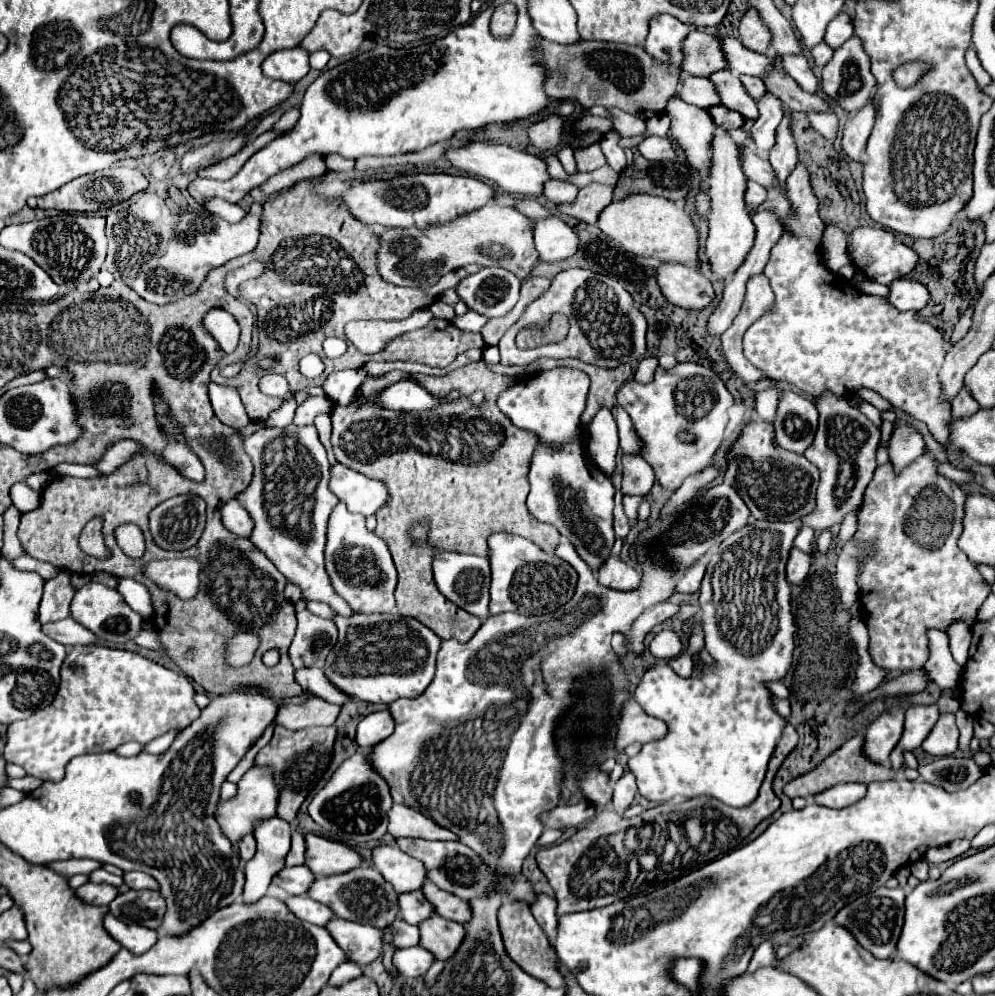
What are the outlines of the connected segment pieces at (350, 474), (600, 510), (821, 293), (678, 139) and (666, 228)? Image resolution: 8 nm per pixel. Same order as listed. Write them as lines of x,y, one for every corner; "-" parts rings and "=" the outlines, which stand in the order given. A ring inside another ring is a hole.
343,464
331,468
329,488
347,504
349,512
371,516
385,504
385,500
379,500
379,480
371,480
=
573,368
545,370
529,380
519,380
501,394
501,412
523,430
537,434
539,446
529,466
531,492
527,498
529,512
539,520
555,526
575,548
577,554
597,570
611,552
613,532
613,498
615,486
583,450
581,414
589,392
589,376
=
797,164
797,168
791,172
787,178
785,196
791,204
791,214
783,218
781,240
777,240
773,246
769,264
765,266
765,276
769,276
775,302
773,308
769,308
769,314
761,316
761,320
757,320
745,332
745,358
755,368
761,368
767,378
789,382
799,392
815,398
825,392
845,396
845,392
855,394
861,388
869,388
883,396
893,406
893,410
903,410
905,414
925,422
933,438
947,446
951,404
941,400
939,370
947,352
947,344
941,332
929,322
921,320
917,312
897,312
897,308
893,308
887,298
863,294
851,286
849,280
827,270
821,260
821,234
825,230
825,222
819,218
817,198
813,196
805,166
=
673,98
665,110
665,114
671,118
671,132
669,132
669,138
683,150
689,166
693,166
699,176
701,176
701,190
697,192
695,196
695,208
697,212
707,220
707,214
709,214
709,140
713,140
715,136
715,130
717,126
713,124
709,112
705,108
697,108
697,106
691,106
691,104
685,104
681,98
=
633,194
625,200
611,202
609,208
601,210
597,220
601,232
609,238
617,240
627,252
649,256
659,262
683,262
693,266
697,262
697,230
683,210
681,204
667,200
663,196
649,196
649,194

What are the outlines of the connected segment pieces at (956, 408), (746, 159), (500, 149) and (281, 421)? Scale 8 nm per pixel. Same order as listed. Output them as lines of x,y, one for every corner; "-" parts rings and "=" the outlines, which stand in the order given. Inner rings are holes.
961,388
961,392
953,398
953,416
955,418
963,418
963,416
971,416
979,410
979,404
973,400
973,396
969,396
967,388
=
741,146
741,166
743,166
743,172
745,172
745,176
749,180
759,182
767,190
773,188
773,184
775,184
775,172
773,172
769,160
761,158
753,148
=
469,142
463,146
449,146
443,158
463,172
471,172
477,178
491,180
505,192
513,194
541,194
543,182
549,178
545,172
545,162
539,156
513,150
505,144
489,144
489,142
=
287,400
281,408
277,408
277,410
273,410
273,412
269,414
269,418
265,420
265,424
267,424
267,426
285,428
285,426
291,424
293,416
295,416
295,406
291,406
291,400

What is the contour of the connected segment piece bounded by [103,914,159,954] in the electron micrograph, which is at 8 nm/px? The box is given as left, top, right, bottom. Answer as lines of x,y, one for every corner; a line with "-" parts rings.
105,914
103,918
103,928
109,932
113,940
117,940
123,948
127,948
133,954
143,954
147,952
157,940
157,932
149,928
141,928
139,924
125,924
117,920
111,914

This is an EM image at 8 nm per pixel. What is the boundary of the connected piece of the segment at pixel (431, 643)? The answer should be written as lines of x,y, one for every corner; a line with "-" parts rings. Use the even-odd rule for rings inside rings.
335,614
333,622
339,628
339,640
327,656
325,676
349,698
391,704
397,698
415,698
431,684
441,638
417,618
401,614

